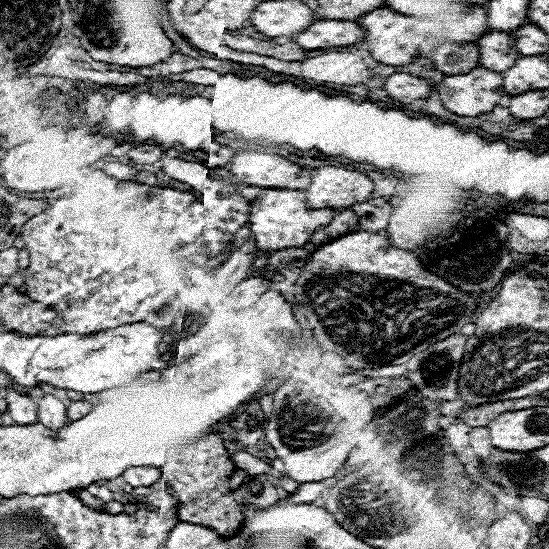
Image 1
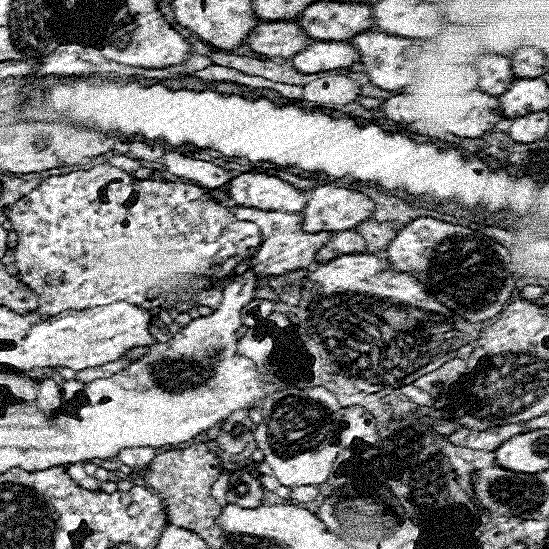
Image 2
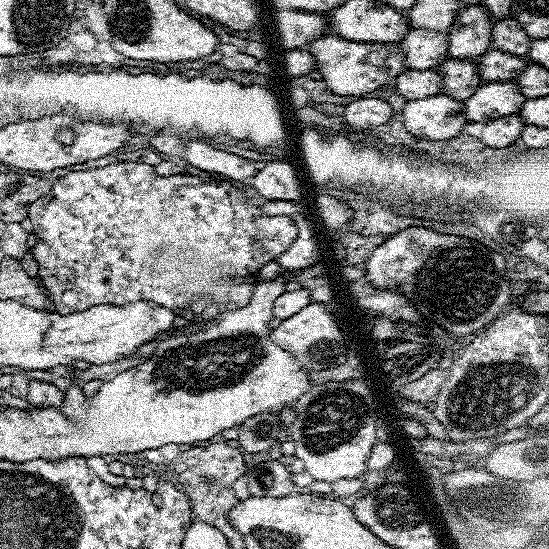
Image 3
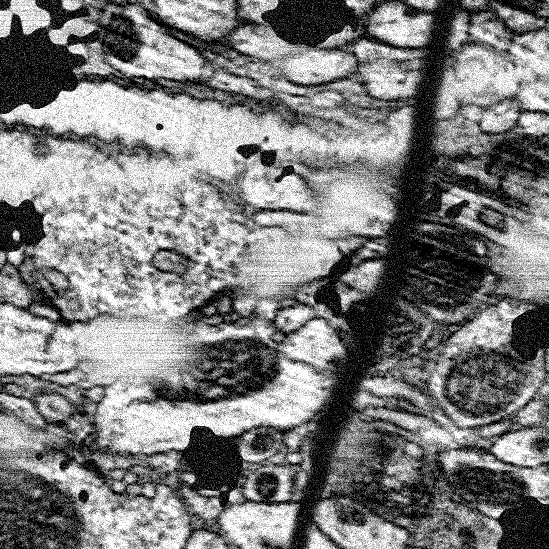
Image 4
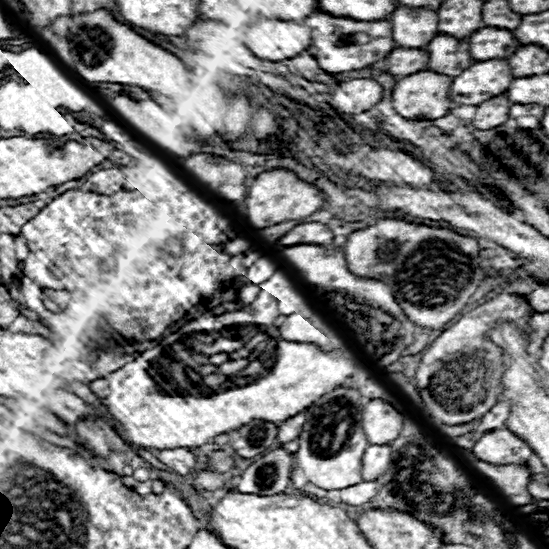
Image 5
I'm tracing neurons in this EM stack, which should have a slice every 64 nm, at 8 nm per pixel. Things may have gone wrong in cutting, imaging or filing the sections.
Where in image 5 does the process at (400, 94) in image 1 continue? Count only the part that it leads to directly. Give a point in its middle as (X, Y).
(357, 96)

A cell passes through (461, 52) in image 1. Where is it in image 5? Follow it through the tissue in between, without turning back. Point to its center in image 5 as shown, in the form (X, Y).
(403, 62)

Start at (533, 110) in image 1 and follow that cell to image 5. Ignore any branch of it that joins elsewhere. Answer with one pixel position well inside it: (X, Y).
(492, 114)

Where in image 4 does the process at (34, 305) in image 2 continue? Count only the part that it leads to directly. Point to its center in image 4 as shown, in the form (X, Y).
(9, 288)

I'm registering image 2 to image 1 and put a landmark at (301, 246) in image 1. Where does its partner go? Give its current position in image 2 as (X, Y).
(307, 268)

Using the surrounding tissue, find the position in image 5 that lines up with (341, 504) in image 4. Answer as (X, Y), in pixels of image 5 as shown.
(390, 505)

